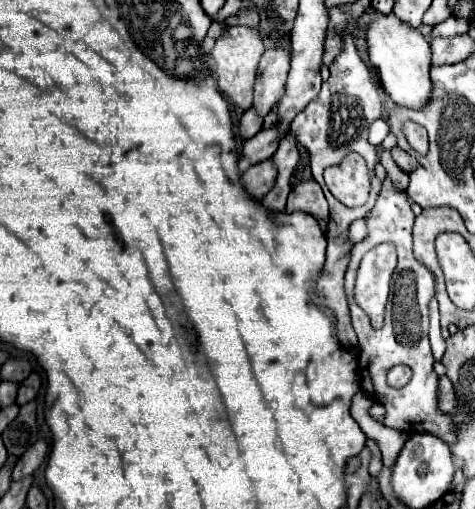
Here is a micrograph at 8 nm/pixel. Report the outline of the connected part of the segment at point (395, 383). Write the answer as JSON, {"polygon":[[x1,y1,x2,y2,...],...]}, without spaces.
{"polygon":[[395,365,389,373,387,373,387,383,391,387,405,387,412,377,412,371,406,365]]}

